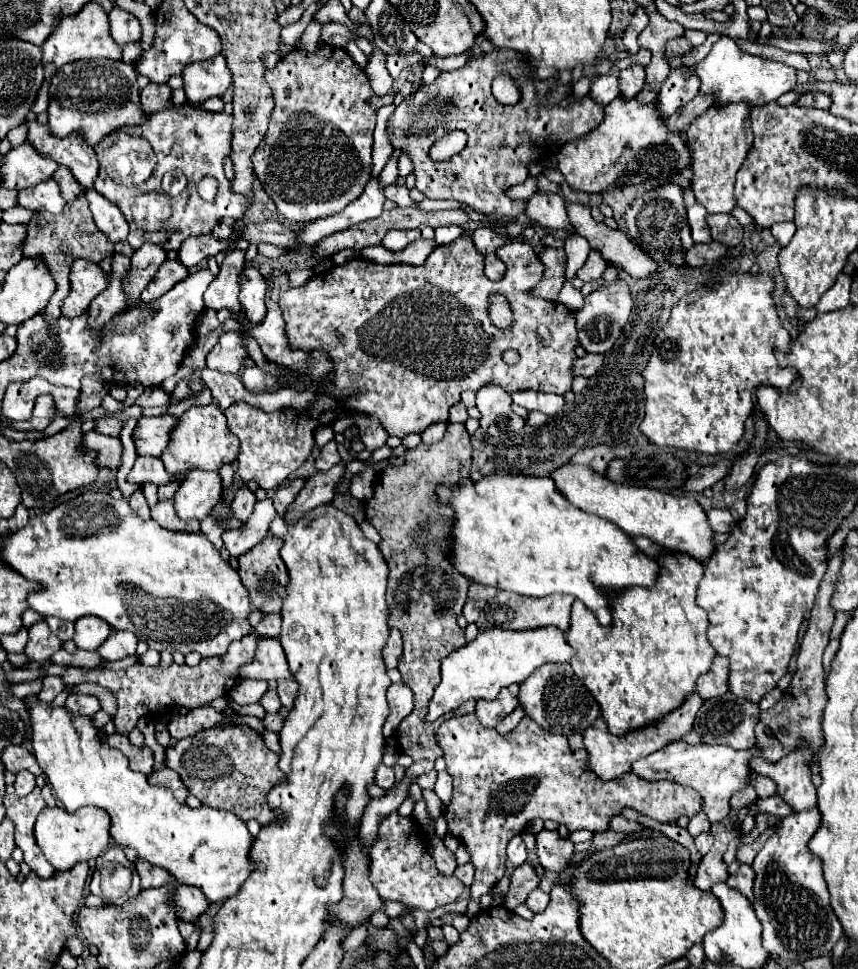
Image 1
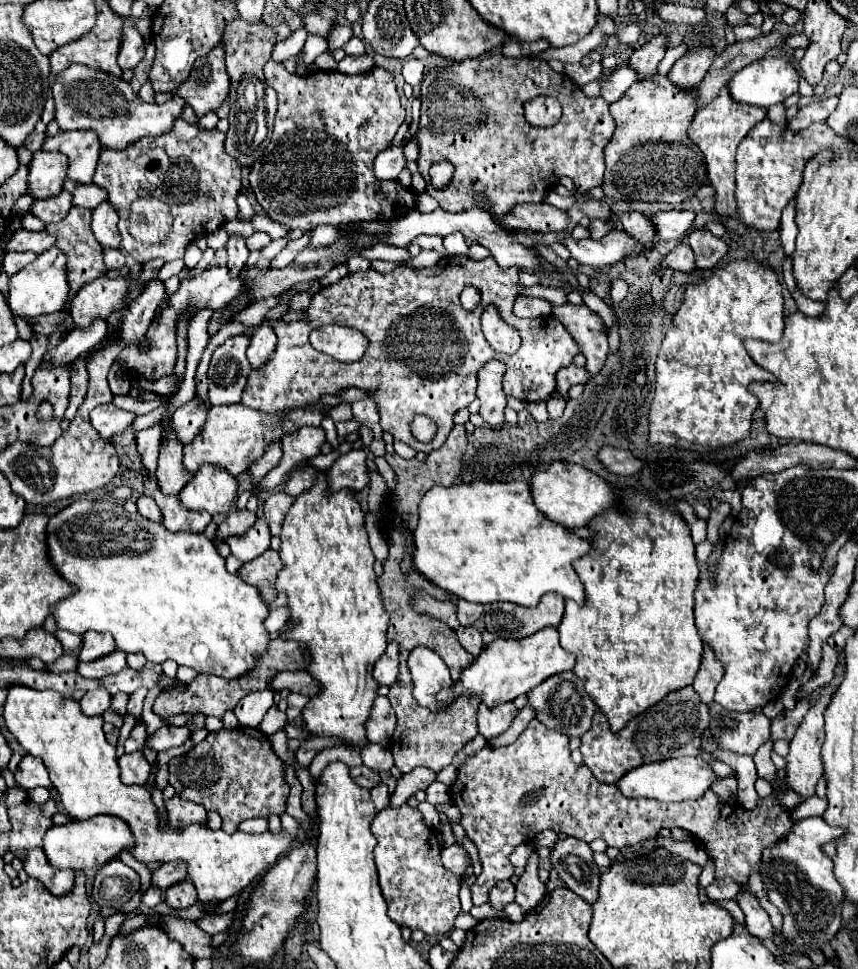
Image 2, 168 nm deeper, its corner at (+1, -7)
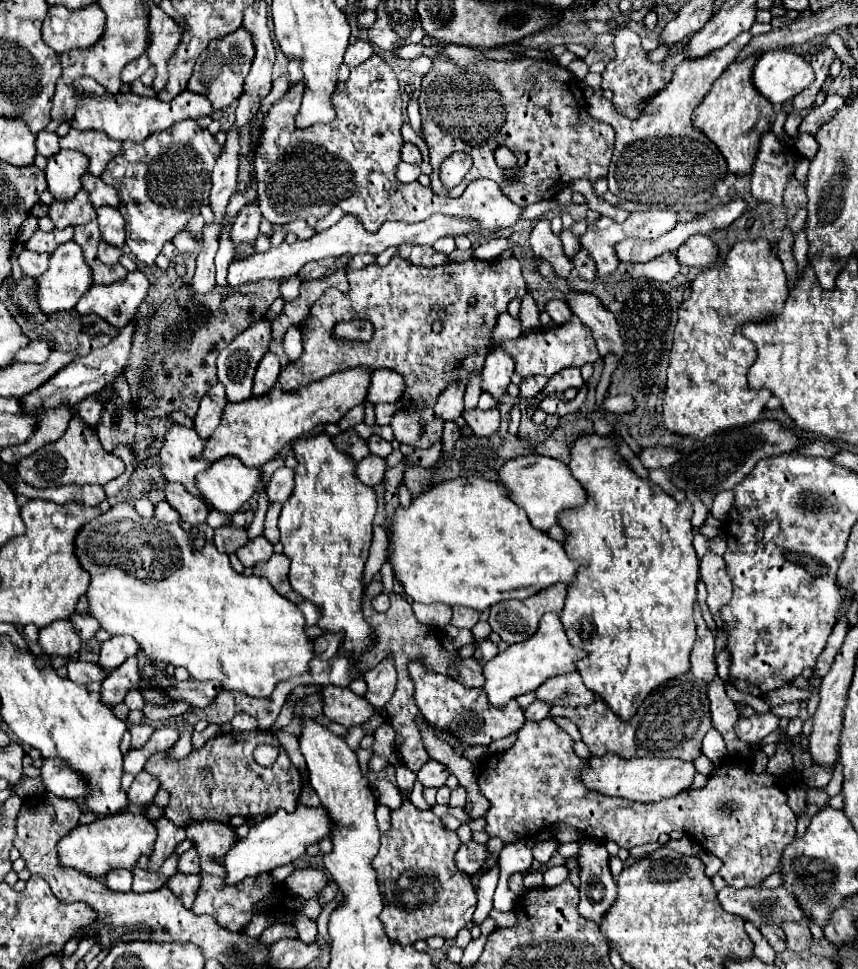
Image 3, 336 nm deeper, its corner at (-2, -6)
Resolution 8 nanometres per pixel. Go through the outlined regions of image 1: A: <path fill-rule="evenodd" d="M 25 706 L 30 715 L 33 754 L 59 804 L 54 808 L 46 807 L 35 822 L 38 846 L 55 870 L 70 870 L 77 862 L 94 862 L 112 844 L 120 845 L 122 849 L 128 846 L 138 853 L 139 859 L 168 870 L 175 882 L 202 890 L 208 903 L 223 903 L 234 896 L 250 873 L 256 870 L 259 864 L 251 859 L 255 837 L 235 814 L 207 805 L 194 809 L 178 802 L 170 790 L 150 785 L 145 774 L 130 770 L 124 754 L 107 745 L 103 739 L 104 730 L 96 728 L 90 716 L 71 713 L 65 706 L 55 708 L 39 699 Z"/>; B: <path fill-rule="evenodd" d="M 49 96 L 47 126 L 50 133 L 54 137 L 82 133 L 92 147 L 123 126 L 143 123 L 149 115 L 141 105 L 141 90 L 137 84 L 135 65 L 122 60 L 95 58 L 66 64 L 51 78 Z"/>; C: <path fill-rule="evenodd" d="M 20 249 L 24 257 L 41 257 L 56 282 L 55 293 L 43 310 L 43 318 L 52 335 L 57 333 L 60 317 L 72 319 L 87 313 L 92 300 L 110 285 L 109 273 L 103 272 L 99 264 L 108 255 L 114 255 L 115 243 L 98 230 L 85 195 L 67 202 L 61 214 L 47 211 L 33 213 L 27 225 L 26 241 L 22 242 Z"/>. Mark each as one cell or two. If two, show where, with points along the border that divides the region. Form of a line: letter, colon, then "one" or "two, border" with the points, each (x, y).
A: two, border (58, 805), (69, 812), (74, 812), (82, 806), (100, 807), (109, 816), (112, 843)
B: one
C: two, border (98, 265), (82, 258), (71, 264), (70, 289), (61, 304), (62, 316)

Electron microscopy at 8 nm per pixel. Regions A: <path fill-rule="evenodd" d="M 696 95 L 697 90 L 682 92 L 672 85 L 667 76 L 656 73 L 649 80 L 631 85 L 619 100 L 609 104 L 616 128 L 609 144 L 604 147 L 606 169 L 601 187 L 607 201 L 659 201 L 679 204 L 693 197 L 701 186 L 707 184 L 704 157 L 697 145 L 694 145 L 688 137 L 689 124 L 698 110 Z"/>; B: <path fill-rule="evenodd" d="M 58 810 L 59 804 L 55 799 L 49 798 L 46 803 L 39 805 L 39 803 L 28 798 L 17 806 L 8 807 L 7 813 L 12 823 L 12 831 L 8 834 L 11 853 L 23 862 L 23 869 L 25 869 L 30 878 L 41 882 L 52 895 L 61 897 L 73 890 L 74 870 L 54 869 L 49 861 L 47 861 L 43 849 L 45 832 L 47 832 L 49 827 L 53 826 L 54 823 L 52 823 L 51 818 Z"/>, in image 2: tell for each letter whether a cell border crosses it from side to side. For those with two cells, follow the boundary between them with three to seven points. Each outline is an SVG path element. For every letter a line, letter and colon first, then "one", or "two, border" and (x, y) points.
A: one
B: one

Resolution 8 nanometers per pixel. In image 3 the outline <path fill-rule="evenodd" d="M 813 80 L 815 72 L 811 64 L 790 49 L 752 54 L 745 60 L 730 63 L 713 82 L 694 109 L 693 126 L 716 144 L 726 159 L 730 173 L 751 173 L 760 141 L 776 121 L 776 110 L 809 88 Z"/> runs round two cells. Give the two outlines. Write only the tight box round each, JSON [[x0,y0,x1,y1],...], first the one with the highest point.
[[753,49,813,109],[693,54,777,175]]

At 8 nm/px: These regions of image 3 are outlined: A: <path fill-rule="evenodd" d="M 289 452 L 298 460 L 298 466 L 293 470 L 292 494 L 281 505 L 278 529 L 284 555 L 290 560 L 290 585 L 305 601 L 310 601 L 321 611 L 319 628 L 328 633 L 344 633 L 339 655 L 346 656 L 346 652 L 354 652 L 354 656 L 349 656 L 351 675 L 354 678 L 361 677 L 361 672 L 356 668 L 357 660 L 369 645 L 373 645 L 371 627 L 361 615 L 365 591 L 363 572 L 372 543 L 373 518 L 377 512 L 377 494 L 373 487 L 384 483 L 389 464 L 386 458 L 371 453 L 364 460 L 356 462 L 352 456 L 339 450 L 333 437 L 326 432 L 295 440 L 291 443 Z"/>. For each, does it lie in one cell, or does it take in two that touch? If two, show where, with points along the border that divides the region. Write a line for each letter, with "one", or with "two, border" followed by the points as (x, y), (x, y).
A: two, border (357, 462), (355, 475), (362, 482), (372, 487)

